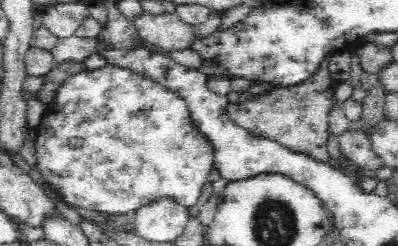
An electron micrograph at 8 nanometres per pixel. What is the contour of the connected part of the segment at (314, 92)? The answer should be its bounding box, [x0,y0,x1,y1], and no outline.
[226,56,337,162]

